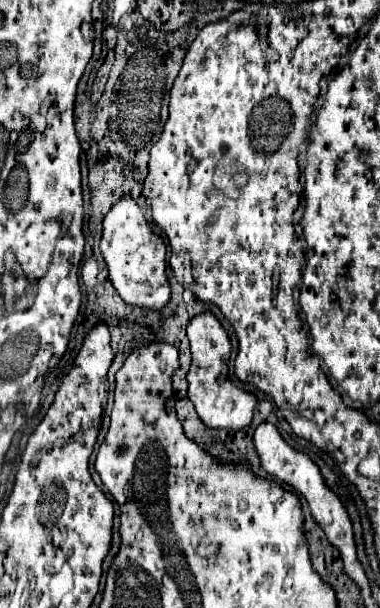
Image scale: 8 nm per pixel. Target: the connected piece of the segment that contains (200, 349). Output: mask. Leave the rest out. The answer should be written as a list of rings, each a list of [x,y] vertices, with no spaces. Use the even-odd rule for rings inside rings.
[[[212,312],[194,316],[188,326],[188,340],[192,346],[192,366],[188,370],[188,398],[194,402],[200,420],[210,428],[232,428],[240,430],[252,422],[256,410],[256,396],[248,390],[238,388],[228,378],[228,360],[230,360],[230,338],[218,318]]]

